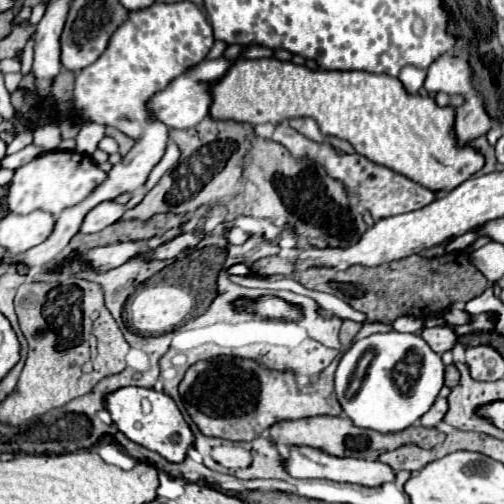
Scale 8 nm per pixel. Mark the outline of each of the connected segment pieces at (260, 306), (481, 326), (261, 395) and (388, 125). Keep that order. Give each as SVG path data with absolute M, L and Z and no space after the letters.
M265 296L257 302L251 302L251 300L239 300L237 302L237 308L243 310L243 312L255 312L259 316L265 316L265 318L283 318L283 320L299 320L299 308L297 306L291 306L279 298L273 298L273 296Z
M477 314L475 316L475 320L471 322L471 324L463 324L463 326L451 326L451 330L455 332L455 334L459 334L459 336L463 336L463 334L469 334L469 332L481 332L481 330L493 330L495 328L495 324L487 318L487 314Z
M217 356L193 364L179 384L179 394L185 410L205 436L217 436L233 442L253 440L271 424L281 420L309 418L321 414L339 416L341 406L333 388L333 374L337 370L337 364L339 360L335 358L331 366L327 366L319 374L319 380L309 384L309 394L303 394L291 370L279 372L263 368L255 360Z
M271 58L271 60L237 60L233 66L231 66L231 72L227 72L227 76L223 76L223 80L219 84L215 84L213 88L213 106L211 106L211 116L213 118L221 118L221 120L239 120L239 122L251 122L251 124L279 124L283 120L291 120L291 118L303 118L303 116L309 116L313 118L321 132L325 136L337 136L337 138L343 138L347 140L357 154L365 156L367 160L371 160L373 164L379 164L379 166L387 166L389 170L397 172L397 174L403 174L407 178L411 178L413 182L419 182L421 186L433 190L433 192L449 192L453 188L457 188L461 182L465 182L467 178L471 178L477 170L481 170L483 166L483 156L477 154L471 146L467 148L461 148L459 144L455 144L455 134L451 132L451 124L455 120L455 110L453 108L441 108L435 104L435 100L431 96L417 96L417 94L409 94L403 84L399 82L399 78L393 78L393 76L375 76L371 72L363 72L363 70L323 70L323 68L317 68L317 70L309 70L307 66L297 66L293 62L283 62L283 60L277 60L277 58Z

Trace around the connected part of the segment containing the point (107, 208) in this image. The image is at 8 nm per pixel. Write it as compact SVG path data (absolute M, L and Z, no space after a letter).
M103 202L99 206L95 206L89 214L87 214L87 220L83 220L83 228L81 232L83 234L95 234L95 232L101 232L103 228L115 224L117 220L121 220L125 214L125 206L123 204L117 204L117 202Z

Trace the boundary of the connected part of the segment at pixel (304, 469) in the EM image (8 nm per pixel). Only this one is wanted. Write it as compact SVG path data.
M289 446L289 456L283 458L283 468L293 478L323 478L333 482L351 482L361 486L381 486L383 482L391 482L395 478L393 470L377 460L361 460L361 458L337 458L319 448L309 446Z

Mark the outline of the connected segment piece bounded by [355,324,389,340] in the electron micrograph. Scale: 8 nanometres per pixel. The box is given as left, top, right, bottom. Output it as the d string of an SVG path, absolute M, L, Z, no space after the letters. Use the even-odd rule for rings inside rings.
M363 324L363 328L357 332L355 340L361 340L361 338L371 336L371 334L375 334L375 332L387 332L387 330L389 330L387 324Z

